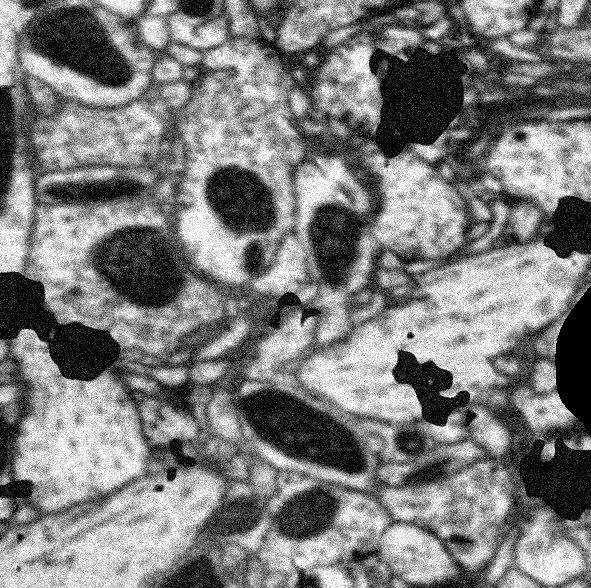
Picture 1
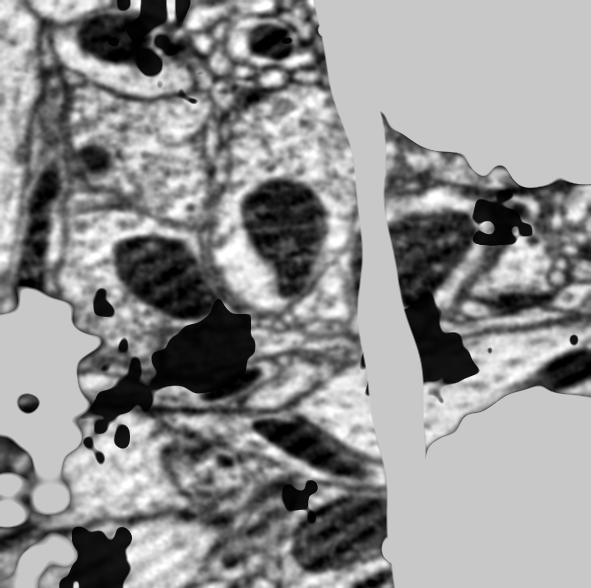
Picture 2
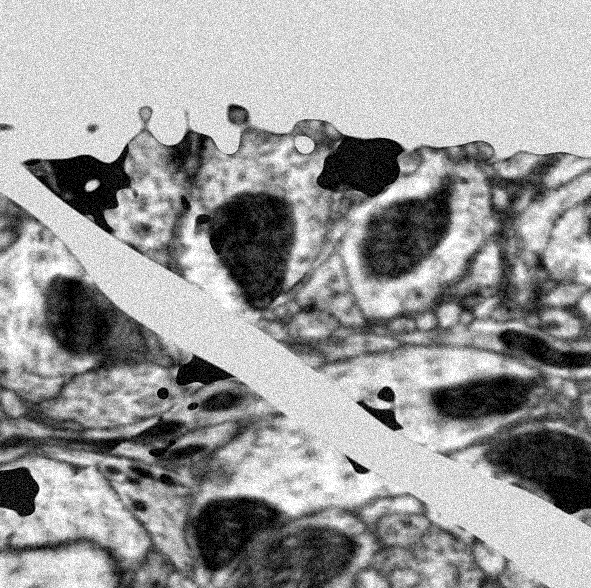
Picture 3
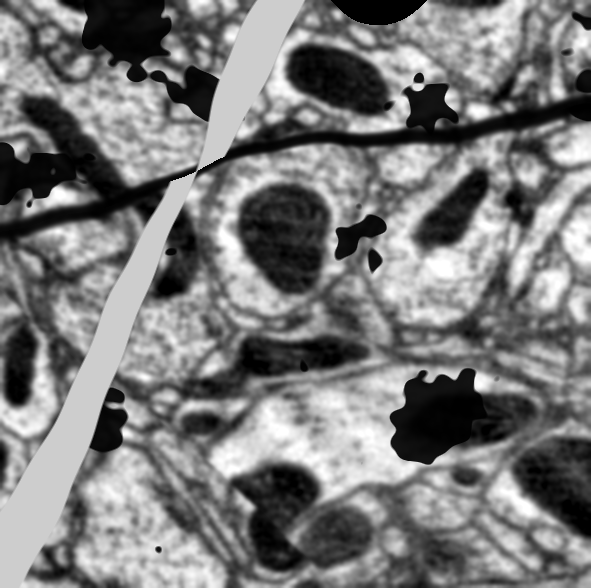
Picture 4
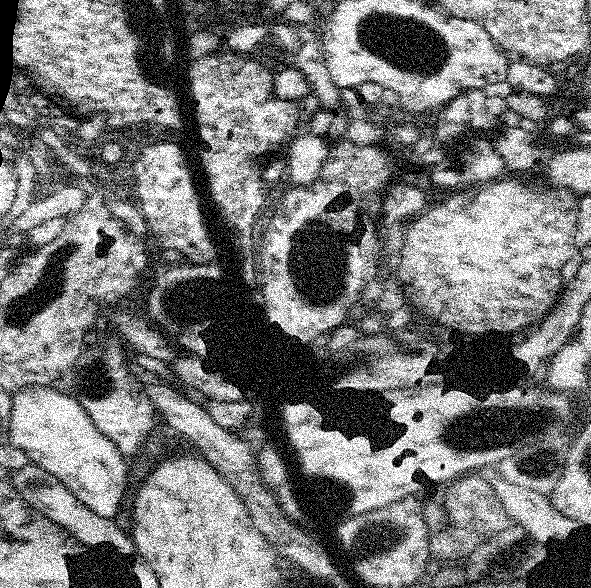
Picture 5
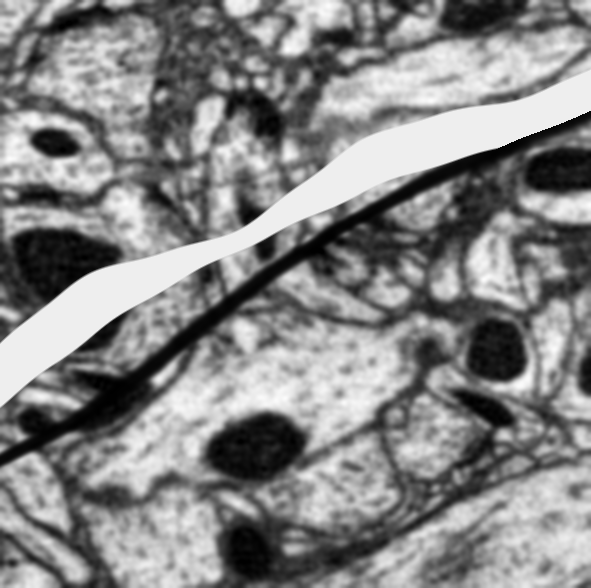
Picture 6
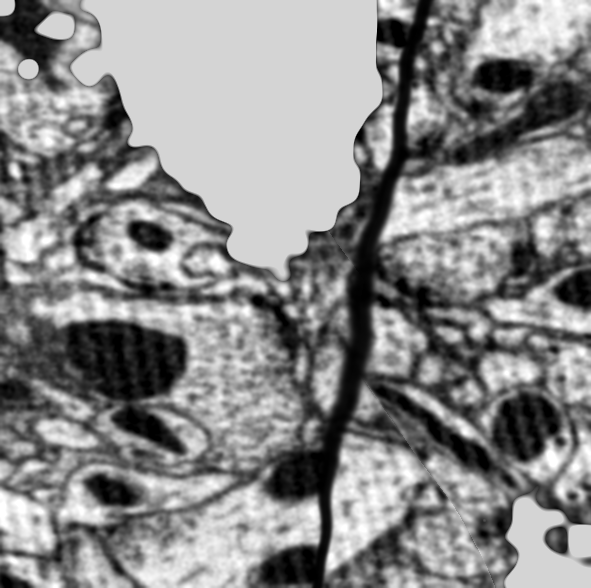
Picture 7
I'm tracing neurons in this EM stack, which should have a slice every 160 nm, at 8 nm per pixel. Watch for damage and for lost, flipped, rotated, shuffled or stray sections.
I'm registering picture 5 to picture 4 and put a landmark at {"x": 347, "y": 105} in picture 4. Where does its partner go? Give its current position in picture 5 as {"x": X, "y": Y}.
{"x": 406, "y": 76}

